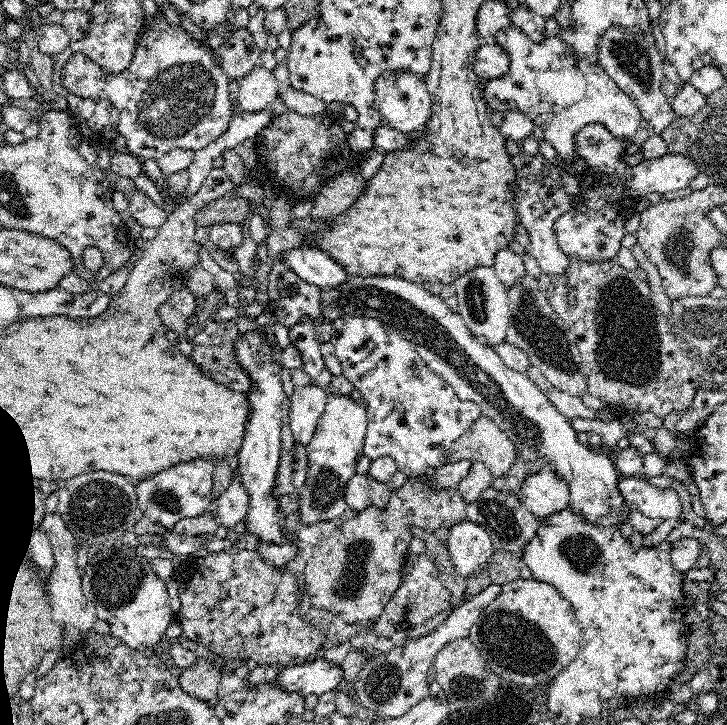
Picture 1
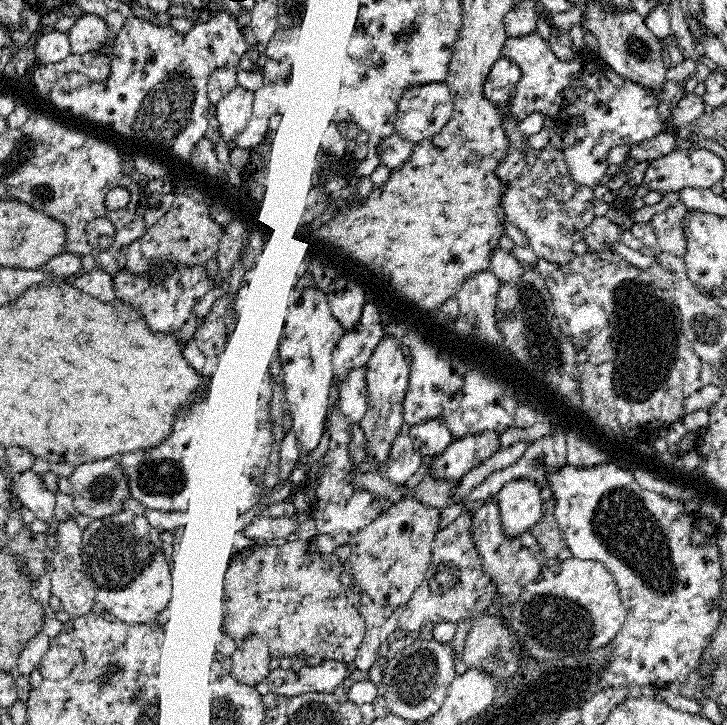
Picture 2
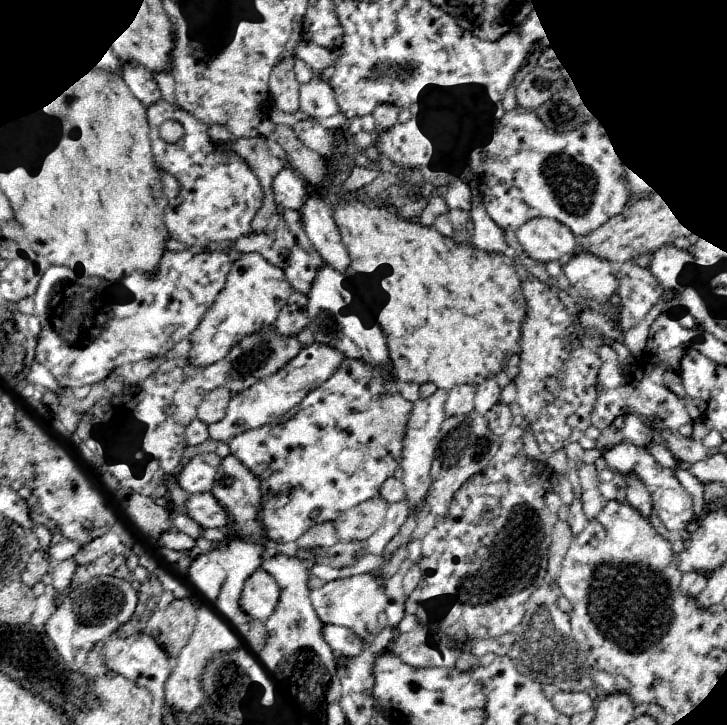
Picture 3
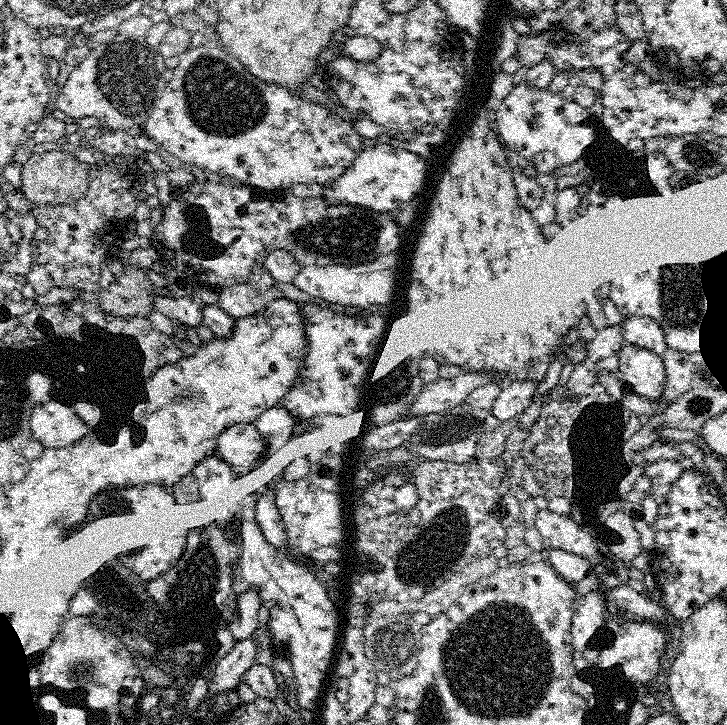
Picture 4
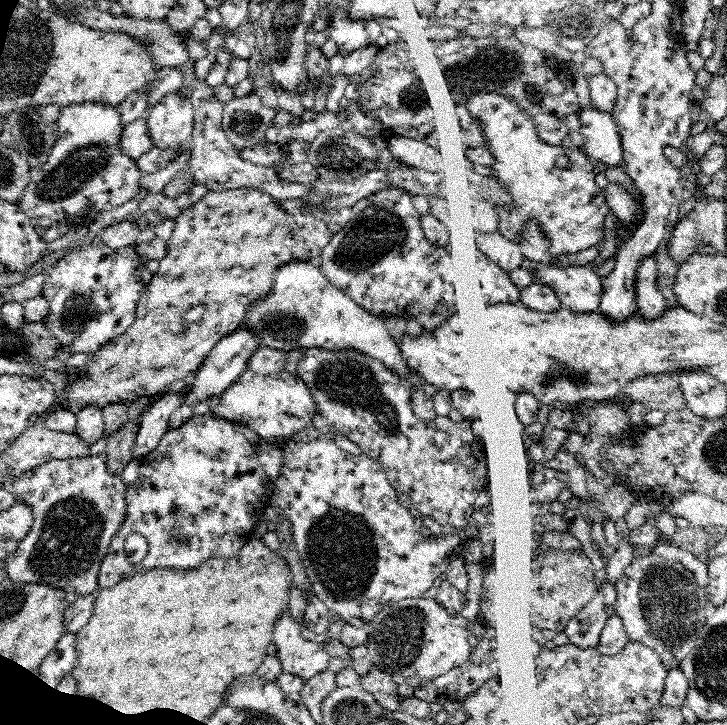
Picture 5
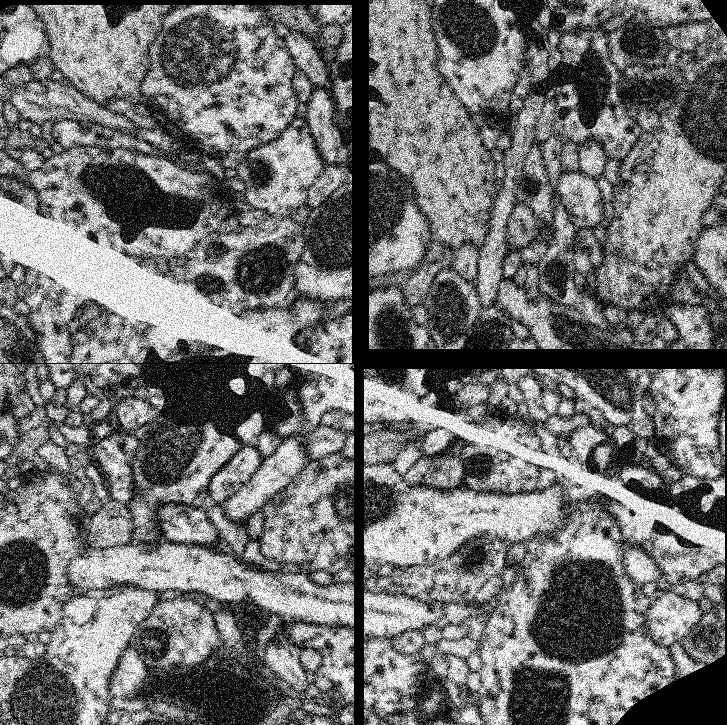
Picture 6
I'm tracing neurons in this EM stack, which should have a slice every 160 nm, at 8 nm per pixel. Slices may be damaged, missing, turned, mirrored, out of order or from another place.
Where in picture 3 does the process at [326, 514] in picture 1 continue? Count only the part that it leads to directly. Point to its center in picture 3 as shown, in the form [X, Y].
[268, 400]

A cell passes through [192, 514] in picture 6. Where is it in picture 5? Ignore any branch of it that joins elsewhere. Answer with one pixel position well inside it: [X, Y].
[648, 61]

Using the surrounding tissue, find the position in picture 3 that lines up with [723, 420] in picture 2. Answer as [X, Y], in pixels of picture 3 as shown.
[496, 687]

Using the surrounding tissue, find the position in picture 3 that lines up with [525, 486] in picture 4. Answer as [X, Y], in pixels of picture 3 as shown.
[553, 430]

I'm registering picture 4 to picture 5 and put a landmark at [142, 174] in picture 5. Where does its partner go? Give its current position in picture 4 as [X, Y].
[628, 302]

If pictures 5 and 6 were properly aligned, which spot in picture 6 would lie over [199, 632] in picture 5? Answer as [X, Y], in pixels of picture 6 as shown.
[103, 31]

